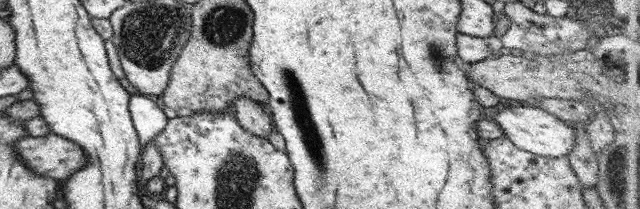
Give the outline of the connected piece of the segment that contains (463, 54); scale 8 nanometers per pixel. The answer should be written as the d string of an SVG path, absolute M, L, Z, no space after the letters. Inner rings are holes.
M456 33L456 52L461 64L470 64L479 60L495 57L501 47L500 38L471 37Z

